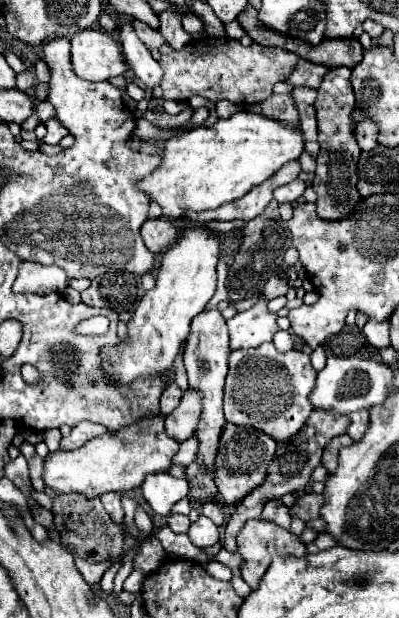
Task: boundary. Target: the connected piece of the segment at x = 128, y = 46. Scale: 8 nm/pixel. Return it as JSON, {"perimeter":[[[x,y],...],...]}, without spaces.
{"perimeter":[[[122,16],[118,36],[120,36],[124,60],[128,62],[130,70],[144,82],[146,90],[152,90],[162,80],[162,68],[152,58],[150,50],[142,44],[142,40],[138,40],[138,36],[136,36],[136,32],[132,28],[132,18]]]}

